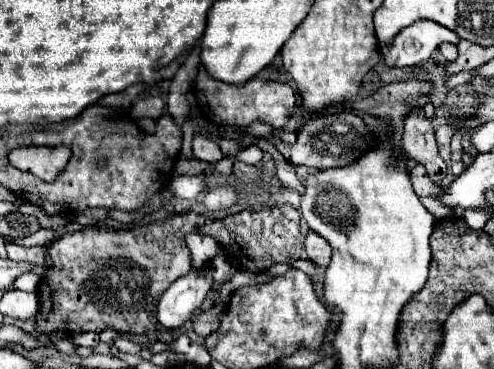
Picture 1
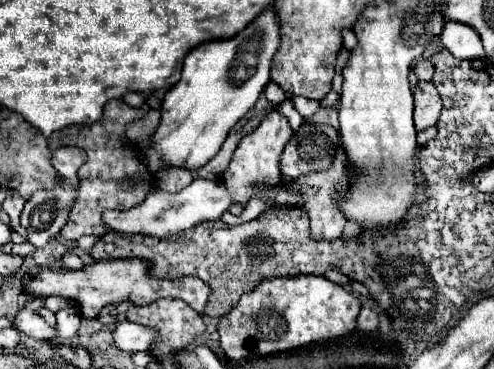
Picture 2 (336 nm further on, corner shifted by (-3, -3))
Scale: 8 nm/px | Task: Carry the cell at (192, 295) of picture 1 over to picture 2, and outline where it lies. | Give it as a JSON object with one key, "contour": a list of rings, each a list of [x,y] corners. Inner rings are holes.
{"contour":[[[122,321],[116,325],[114,329],[114,345],[120,351],[128,351],[128,353],[138,353],[138,351],[148,351],[150,345],[156,339],[156,331],[148,329],[148,327],[140,327],[136,323],[130,321]]]}

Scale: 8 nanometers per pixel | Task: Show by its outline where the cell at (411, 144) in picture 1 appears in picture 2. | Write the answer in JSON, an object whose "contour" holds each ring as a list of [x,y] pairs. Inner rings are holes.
{"contour":[[[418,81],[418,85],[414,87],[414,125],[416,125],[416,131],[422,131],[422,129],[436,125],[440,111],[442,111],[440,93],[438,93],[434,83]]]}

